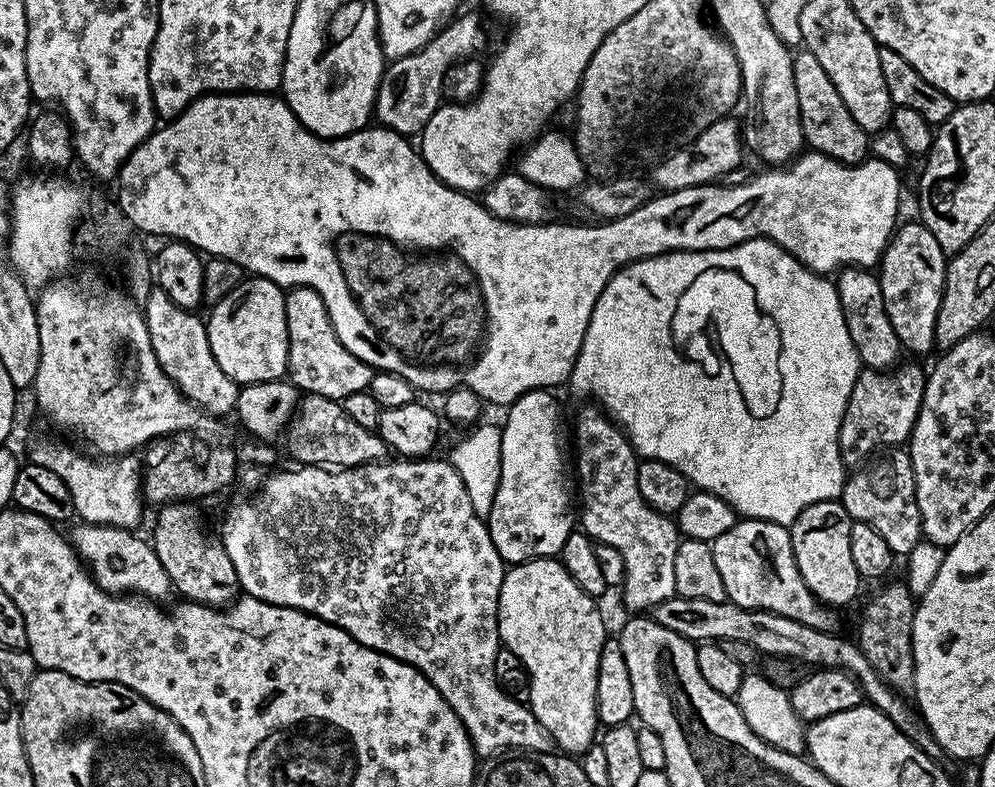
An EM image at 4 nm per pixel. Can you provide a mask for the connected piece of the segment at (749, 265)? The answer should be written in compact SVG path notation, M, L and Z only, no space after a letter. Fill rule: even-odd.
M757 238L713 252L666 252L662 256L645 256L614 273L590 314L576 365L572 367L570 385L580 396L593 396L597 400L593 401L624 429L637 457L666 462L674 466L674 470L682 470L689 485L718 494L718 498L725 500L741 517L791 526L806 506L819 500L835 500L844 488L846 465L840 458L838 434L850 390L854 390L854 382L861 371L854 342L850 342L850 330L846 330L846 318L842 318L835 283L805 268L774 241Z

